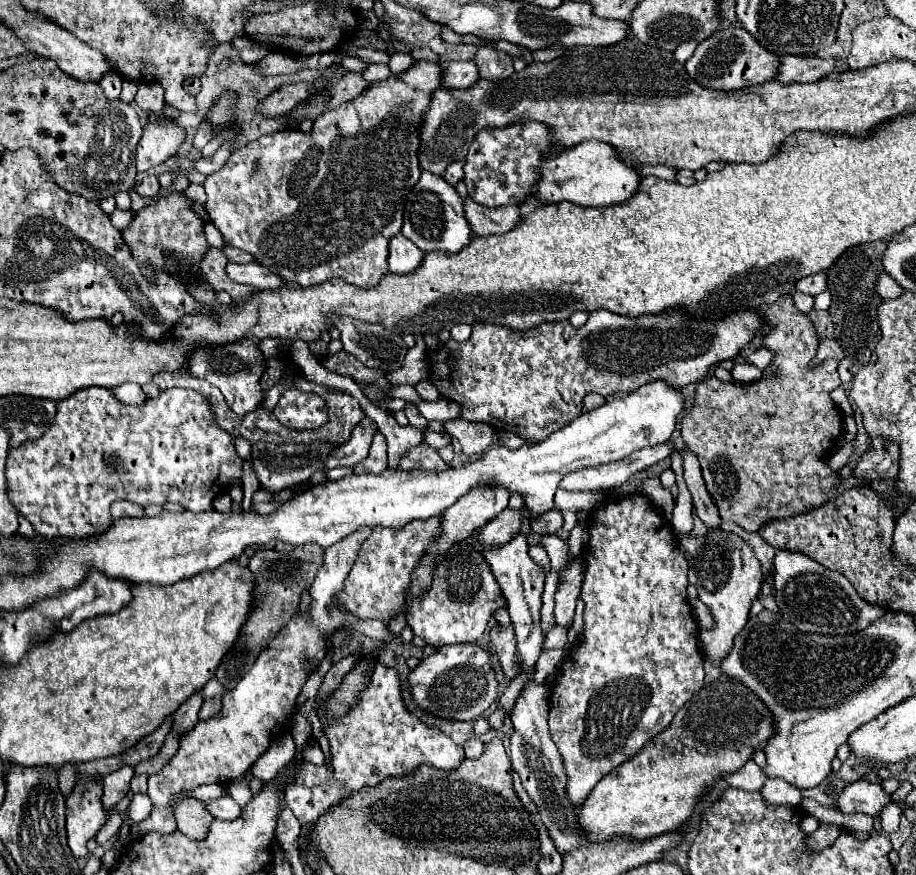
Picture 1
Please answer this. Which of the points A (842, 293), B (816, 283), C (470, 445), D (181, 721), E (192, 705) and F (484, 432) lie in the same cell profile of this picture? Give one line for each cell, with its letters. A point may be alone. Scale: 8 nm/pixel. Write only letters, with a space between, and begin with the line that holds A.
A
B
C F
D E

